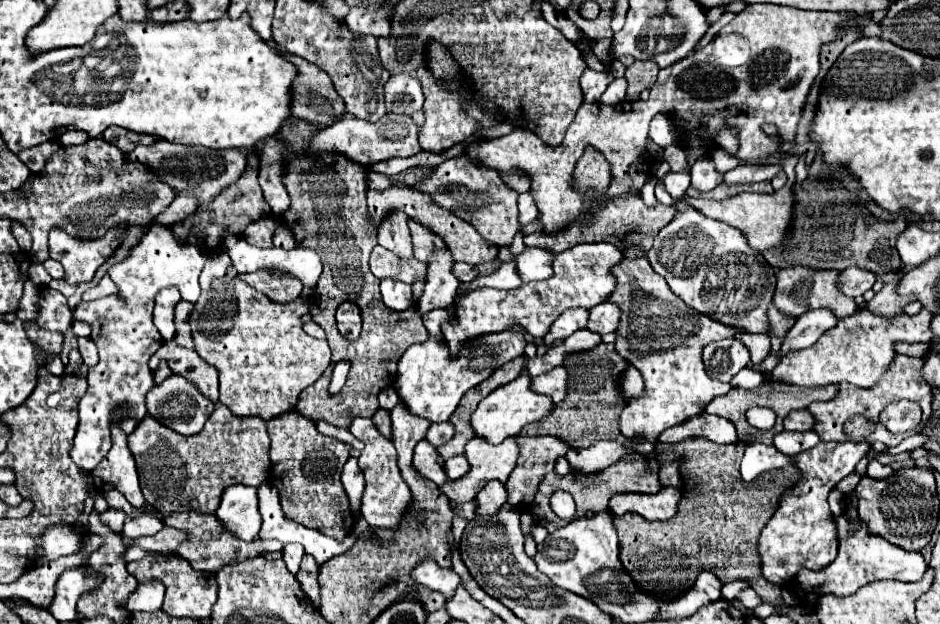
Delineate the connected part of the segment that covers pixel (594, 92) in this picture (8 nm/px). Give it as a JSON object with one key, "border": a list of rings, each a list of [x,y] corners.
{"border":[[[587,67],[581,75],[581,89],[583,89],[584,101],[589,103],[599,101],[611,81],[613,81],[613,75],[609,71],[599,73],[599,71],[593,71],[593,69]]]}

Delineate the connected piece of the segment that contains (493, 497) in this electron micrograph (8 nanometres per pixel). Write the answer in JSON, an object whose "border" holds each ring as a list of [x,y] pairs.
{"border":[[[489,481],[479,493],[477,493],[477,515],[495,515],[499,511],[499,507],[507,501],[507,489],[505,483]]]}

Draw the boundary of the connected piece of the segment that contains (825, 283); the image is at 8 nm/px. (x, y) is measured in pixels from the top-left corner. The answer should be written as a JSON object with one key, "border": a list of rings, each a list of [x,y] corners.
{"border":[[[809,267],[781,269],[781,273],[777,277],[777,289],[775,289],[773,303],[785,317],[793,317],[793,319],[797,319],[799,315],[803,315],[811,309],[819,309],[819,307],[827,307],[827,309],[835,311],[837,319],[845,319],[855,313],[857,305],[853,299],[839,293],[835,275],[837,275],[837,271],[819,271],[819,269],[809,269]]]}

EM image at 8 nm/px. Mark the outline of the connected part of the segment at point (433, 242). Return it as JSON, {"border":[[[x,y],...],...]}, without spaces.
{"border":[[[409,221],[411,237],[413,237],[413,247],[415,247],[415,259],[417,261],[427,261],[431,257],[431,251],[443,251],[443,241],[427,227],[421,227],[417,221]]]}

